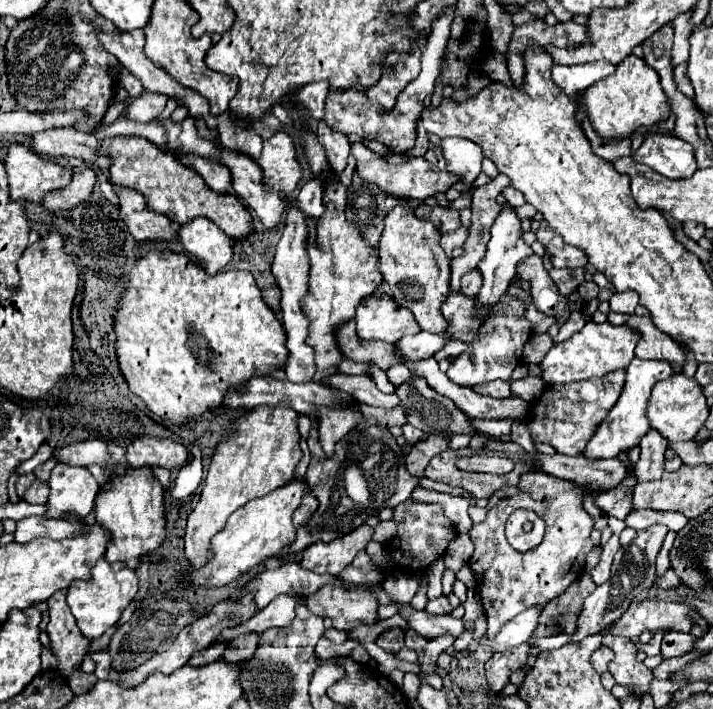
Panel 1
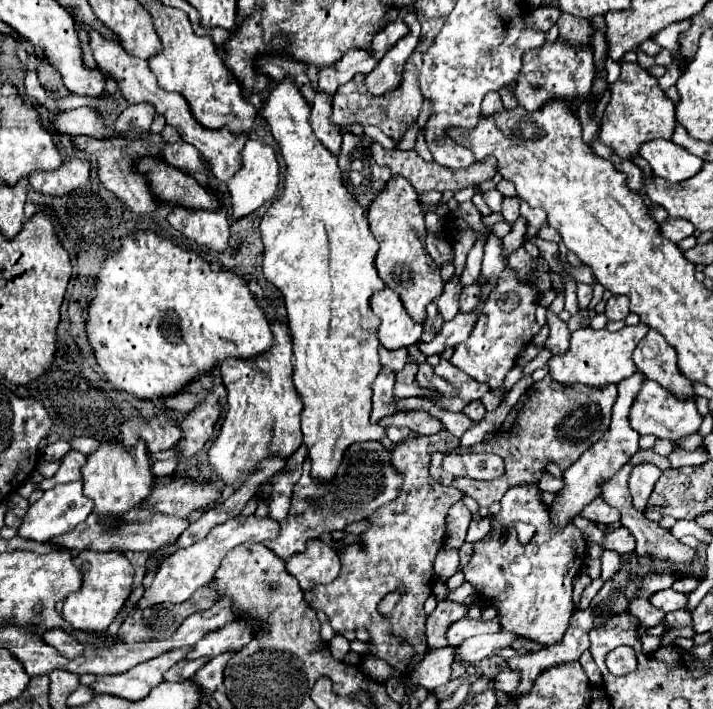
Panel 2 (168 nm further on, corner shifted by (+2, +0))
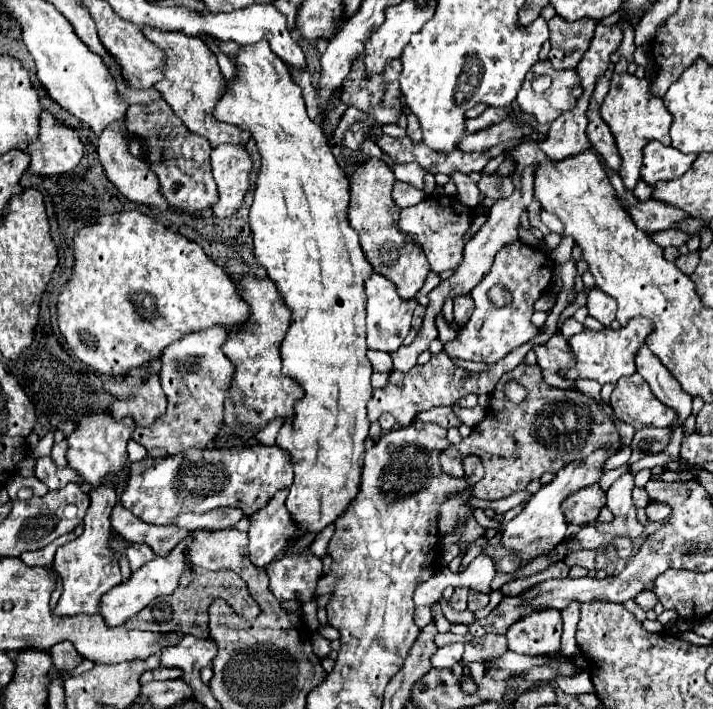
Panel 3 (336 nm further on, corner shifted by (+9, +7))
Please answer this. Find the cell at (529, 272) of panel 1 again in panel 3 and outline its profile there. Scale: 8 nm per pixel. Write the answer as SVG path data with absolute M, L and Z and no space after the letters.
M561 333L551 335L551 339L543 345L533 347L537 355L537 363L543 369L543 377L551 387L561 387L561 389L575 389L571 379L565 379L557 375L559 369L569 369L573 367L573 353L567 345L567 339Z

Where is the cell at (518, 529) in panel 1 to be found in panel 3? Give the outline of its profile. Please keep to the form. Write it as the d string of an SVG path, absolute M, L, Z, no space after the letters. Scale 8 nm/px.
M605 445L601 449L595 449L587 459L573 461L571 465L565 465L563 469L559 469L555 473L555 479L551 483L543 485L531 497L531 501L525 505L525 509L503 527L503 539L501 539L503 545L517 549L517 553L521 553L521 557L539 557L539 555L547 553L549 549L557 547L565 539L565 531L567 531L567 519L563 515L561 503L569 495L573 495L577 489L585 489L589 485L599 483L599 479L605 473L603 467L605 467L607 459L615 453L617 453L617 449L613 449L611 445Z

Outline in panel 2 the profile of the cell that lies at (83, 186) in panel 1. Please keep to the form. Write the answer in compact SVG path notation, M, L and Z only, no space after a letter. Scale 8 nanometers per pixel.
M70 158L56 172L32 172L30 186L48 196L64 196L78 186L84 186L90 176L90 162Z

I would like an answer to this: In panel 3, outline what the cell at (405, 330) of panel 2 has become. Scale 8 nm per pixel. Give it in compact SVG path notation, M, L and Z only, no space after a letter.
M373 273L373 277L367 279L365 293L367 293L367 323L369 323L367 345L369 345L369 349L381 349L381 351L389 351L389 353L399 349L403 339L411 331L411 317L413 317L413 309L417 307L417 301L415 299L403 301L397 295L395 285L387 277L377 275L377 273Z

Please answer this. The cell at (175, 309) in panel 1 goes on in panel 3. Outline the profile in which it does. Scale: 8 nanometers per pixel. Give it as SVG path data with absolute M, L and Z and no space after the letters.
M139 211L99 217L95 225L81 229L73 243L73 275L57 301L59 329L73 353L103 375L125 377L131 369L159 359L167 345L189 333L215 325L235 329L247 325L249 321L249 305L241 299L229 275L213 263L195 241L169 231Z

